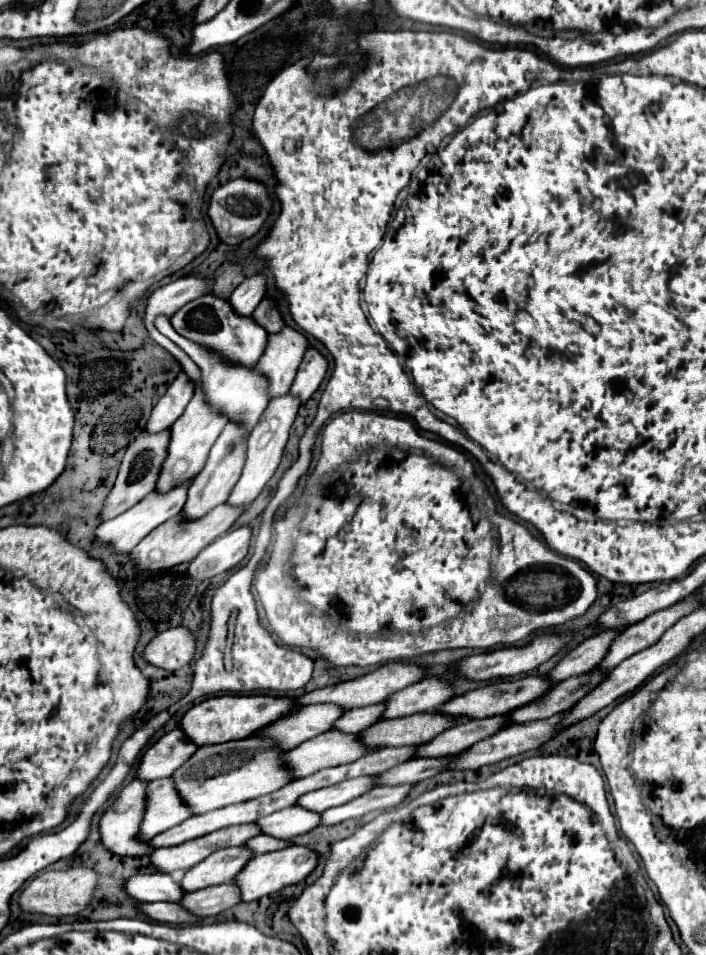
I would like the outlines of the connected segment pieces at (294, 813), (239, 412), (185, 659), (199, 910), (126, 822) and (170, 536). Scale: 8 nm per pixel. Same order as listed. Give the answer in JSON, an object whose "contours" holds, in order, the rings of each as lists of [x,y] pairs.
{"contours":[[[[292,806],[258,820],[264,834],[274,838],[296,838],[320,826],[320,812],[308,812],[306,808]]],[[[158,316],[154,320],[154,326],[164,336],[168,336],[172,342],[176,342],[198,364],[198,368],[202,372],[200,382],[204,384],[208,402],[212,402],[222,412],[226,412],[226,416],[230,420],[242,422],[250,434],[252,428],[256,426],[256,420],[260,418],[260,414],[264,412],[264,408],[268,404],[268,384],[264,384],[264,376],[260,376],[260,372],[256,372],[254,366],[252,368],[236,368],[236,364],[224,364],[224,360],[220,360],[220,356],[216,356],[216,352],[208,352],[208,348],[200,348],[200,344],[192,344],[192,340],[184,340],[184,336],[180,336],[172,328],[168,316]]],[[[186,626],[160,632],[144,650],[146,660],[164,670],[178,670],[190,664],[194,654],[196,654],[196,636]]],[[[230,882],[230,884],[220,884],[220,886],[188,892],[180,904],[192,914],[204,918],[204,916],[216,916],[228,908],[234,908],[240,902],[242,902],[240,888],[234,882]]],[[[134,780],[122,788],[116,802],[100,820],[102,844],[120,856],[152,854],[150,840],[140,840],[140,816],[144,816],[144,788],[146,780]]],[[[228,502],[220,504],[220,508],[212,508],[212,512],[208,512],[208,516],[202,516],[200,520],[184,520],[184,512],[180,512],[172,520],[166,520],[164,524],[160,524],[158,528],[154,528],[132,550],[132,558],[144,570],[164,570],[164,568],[188,562],[188,560],[196,558],[198,552],[202,548],[206,548],[212,540],[216,540],[218,536],[222,536],[224,532],[228,532],[230,526],[236,522],[236,518],[242,512],[244,512],[242,508],[232,508],[232,504],[228,504]]]]}

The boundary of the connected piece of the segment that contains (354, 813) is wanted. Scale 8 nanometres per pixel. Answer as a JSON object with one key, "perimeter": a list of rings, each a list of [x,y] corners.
{"perimeter":[[[396,784],[396,788],[374,788],[372,792],[342,804],[338,808],[328,808],[322,812],[322,824],[340,824],[350,818],[362,818],[366,812],[382,812],[382,810],[392,810],[400,806],[408,796],[414,784]]]}

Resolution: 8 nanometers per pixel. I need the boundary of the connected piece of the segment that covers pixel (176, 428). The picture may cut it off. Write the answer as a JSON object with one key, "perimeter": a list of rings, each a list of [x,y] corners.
{"perimeter":[[[192,396],[186,410],[182,412],[182,416],[176,420],[176,424],[172,424],[172,438],[170,438],[170,446],[168,446],[168,458],[162,464],[156,490],[158,492],[168,492],[170,488],[178,486],[180,482],[184,482],[188,478],[196,478],[198,472],[204,468],[208,452],[210,452],[212,444],[216,442],[216,436],[226,426],[226,422],[228,420],[224,420],[224,416],[220,416],[220,412],[212,412],[212,408],[208,408],[208,404],[204,404],[204,400],[200,400],[200,396]]]}

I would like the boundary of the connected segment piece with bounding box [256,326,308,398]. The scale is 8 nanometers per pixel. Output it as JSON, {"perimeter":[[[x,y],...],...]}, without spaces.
{"perimeter":[[[284,326],[276,336],[268,336],[264,356],[258,360],[256,368],[270,380],[270,398],[288,392],[306,350],[306,336],[290,326]]]}

